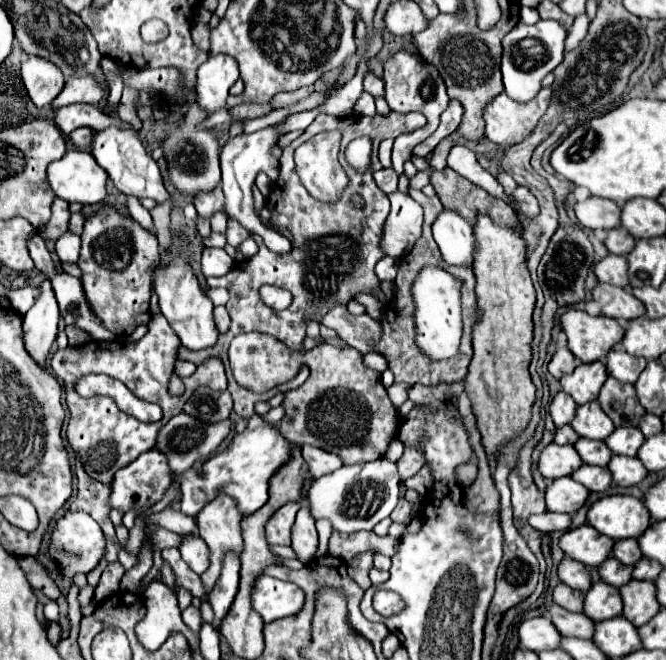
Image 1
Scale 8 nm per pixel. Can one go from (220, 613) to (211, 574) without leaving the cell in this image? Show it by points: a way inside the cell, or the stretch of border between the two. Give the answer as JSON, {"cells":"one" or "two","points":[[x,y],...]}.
{"cells":"two","points":[[208,593],[213,589],[213,586],[215,586],[217,580],[219,579],[219,576],[221,575],[225,556],[228,553],[233,553],[239,557]]}

